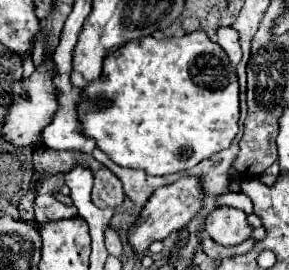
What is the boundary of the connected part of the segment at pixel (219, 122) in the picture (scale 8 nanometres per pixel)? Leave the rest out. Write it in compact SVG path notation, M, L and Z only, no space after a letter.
M194 31L182 37L172 37L172 39L154 39L154 37L142 37L136 41L128 41L124 47L116 49L114 53L110 53L104 59L104 69L102 69L102 77L98 81L88 83L88 87L82 91L80 97L80 105L78 105L78 113L80 113L80 121L84 127L84 135L96 139L96 145L118 165L122 167L134 167L134 169L144 169L150 175L168 175L168 173L178 173L178 171L186 171L192 169L194 165L198 165L202 159L208 159L210 155L228 149L230 143L234 141L234 137L238 135L238 119L240 119L240 89L238 89L238 75L236 69L232 67L228 55L224 55L224 49L210 41L210 37L204 31Z

